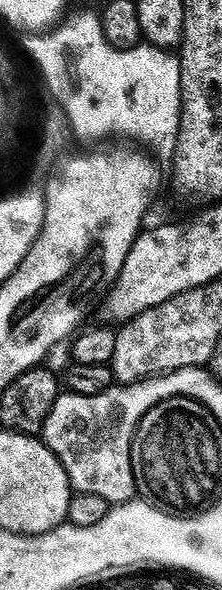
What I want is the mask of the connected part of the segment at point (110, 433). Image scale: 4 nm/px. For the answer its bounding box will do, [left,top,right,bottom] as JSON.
[46,386,143,506]

